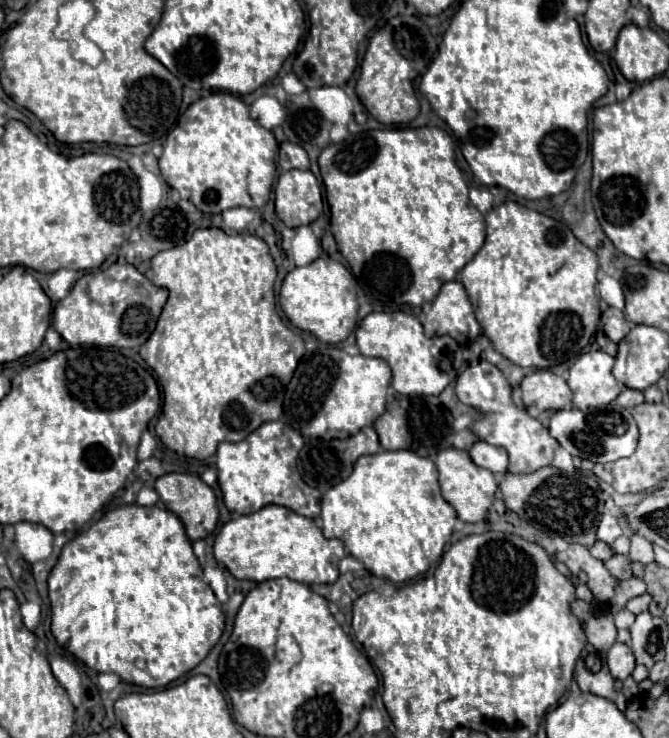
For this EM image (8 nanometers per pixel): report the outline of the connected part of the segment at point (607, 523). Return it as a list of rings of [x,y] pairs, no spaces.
[[[605,513],[603,519],[601,519],[601,523],[599,523],[599,529],[597,529],[597,539],[601,539],[603,543],[607,543],[611,547],[621,533],[623,531],[621,531],[617,519],[611,513]]]

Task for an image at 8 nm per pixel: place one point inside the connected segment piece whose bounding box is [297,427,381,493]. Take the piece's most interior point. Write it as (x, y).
(325, 463)

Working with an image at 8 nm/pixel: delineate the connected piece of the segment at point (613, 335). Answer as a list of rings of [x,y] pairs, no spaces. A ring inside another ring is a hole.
[[[608,308],[602,313],[601,317],[603,330],[611,341],[619,343],[629,333],[629,323],[623,317],[621,311]]]

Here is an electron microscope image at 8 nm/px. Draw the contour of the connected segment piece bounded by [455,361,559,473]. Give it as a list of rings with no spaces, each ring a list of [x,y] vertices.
[[[479,361],[477,365],[467,367],[457,377],[455,391],[465,405],[473,405],[481,413],[485,413],[485,419],[477,421],[473,431],[481,441],[507,449],[511,473],[529,473],[545,465],[551,465],[553,451],[559,447],[559,443],[549,435],[549,431],[537,419],[533,419],[525,409],[513,403],[511,387],[495,365],[491,365],[489,361]]]

